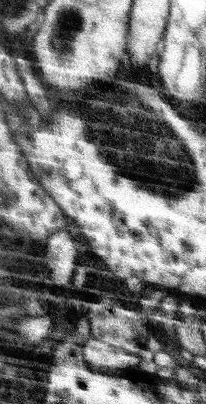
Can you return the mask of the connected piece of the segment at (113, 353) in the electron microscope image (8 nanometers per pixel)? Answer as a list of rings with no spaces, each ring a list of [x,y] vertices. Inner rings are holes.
[[[88,339],[82,346],[84,360],[92,372],[112,374],[138,366],[139,355],[130,354],[121,348],[114,348],[101,340]]]

